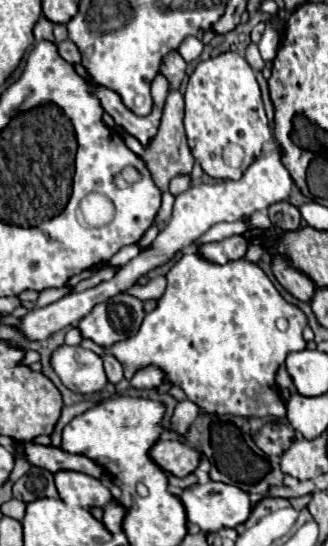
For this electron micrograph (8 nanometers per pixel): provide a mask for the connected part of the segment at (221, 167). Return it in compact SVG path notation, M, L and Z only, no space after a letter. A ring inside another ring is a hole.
M225 52L205 62L199 62L189 78L184 102L183 123L193 158L211 178L239 180L247 166L261 156L263 142L271 138L271 128L263 110L261 90L255 72L247 64L247 60L237 52ZM227 142L235 142L245 150L245 158L239 168L229 168L223 164L221 150L223 146L227 146Z

